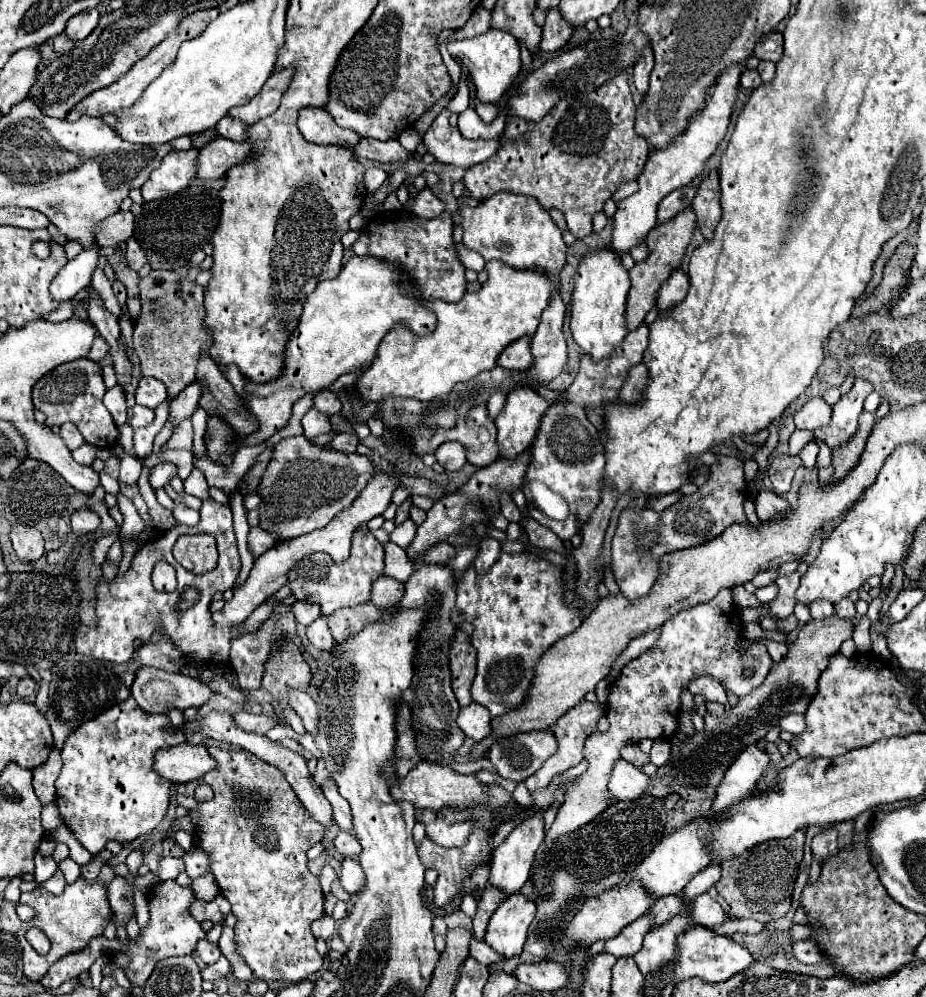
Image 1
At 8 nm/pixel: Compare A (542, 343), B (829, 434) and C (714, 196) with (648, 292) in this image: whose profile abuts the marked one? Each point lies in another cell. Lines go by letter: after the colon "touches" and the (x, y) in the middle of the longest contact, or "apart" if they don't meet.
A: apart
B: apart
C: touches (695, 215)

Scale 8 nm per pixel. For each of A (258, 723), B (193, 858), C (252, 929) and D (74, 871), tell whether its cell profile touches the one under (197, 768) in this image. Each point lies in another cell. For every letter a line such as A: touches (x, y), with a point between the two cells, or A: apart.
A: apart
B: apart
C: touches (206, 773)
D: apart

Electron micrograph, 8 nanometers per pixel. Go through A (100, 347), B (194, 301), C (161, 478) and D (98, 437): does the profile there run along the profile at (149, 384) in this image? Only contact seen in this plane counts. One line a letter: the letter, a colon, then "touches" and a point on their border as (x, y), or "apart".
A: apart
B: touches (158, 380)
C: apart
D: apart

